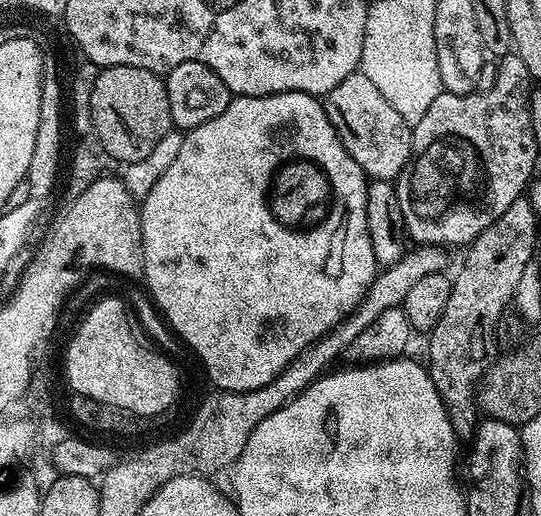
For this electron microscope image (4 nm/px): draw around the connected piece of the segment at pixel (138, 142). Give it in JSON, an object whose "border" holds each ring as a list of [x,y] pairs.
{"border":[[[108,65],[100,68],[92,84],[91,117],[96,135],[112,162],[145,159],[173,129],[166,80],[141,67]]]}

